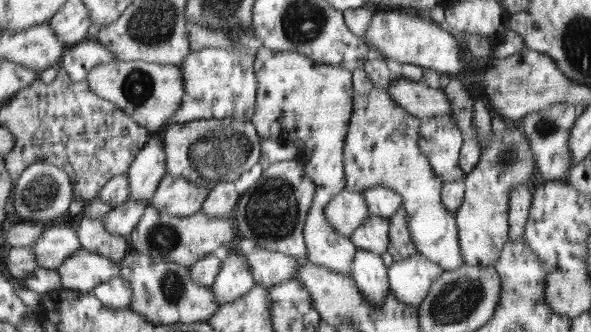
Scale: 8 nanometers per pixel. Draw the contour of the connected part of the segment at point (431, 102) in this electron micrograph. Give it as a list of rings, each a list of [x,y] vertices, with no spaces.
[[[400,75],[390,85],[388,93],[396,104],[415,115],[420,124],[437,116],[447,116],[456,123],[448,94],[443,90],[428,87],[423,80],[410,81]]]

